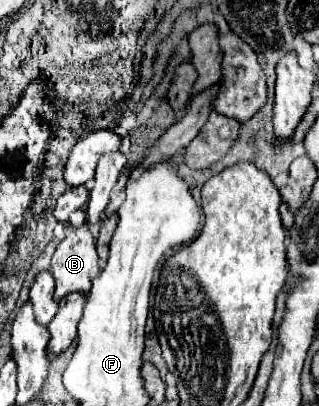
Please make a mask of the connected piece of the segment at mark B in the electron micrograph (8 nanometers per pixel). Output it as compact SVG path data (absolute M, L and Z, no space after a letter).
M88 225L66 227L66 237L58 243L52 257L52 273L56 279L54 299L60 301L68 293L88 293L90 283L100 275L96 241Z

